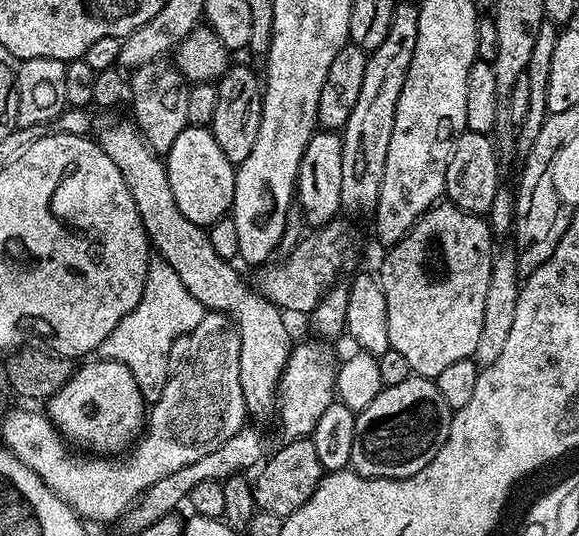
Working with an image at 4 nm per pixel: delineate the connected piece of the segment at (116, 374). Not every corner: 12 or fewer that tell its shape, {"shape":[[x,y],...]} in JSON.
{"shape":[[94,359],[46,402],[69,443],[112,456],[146,424],[126,366]]}

